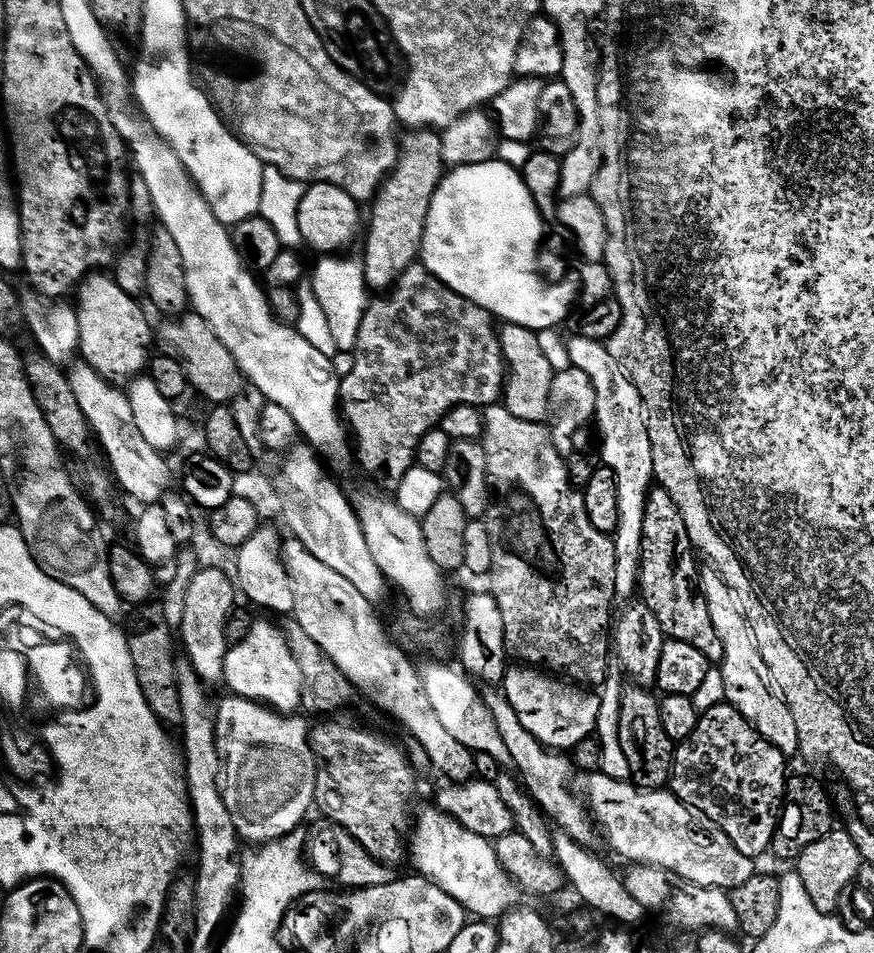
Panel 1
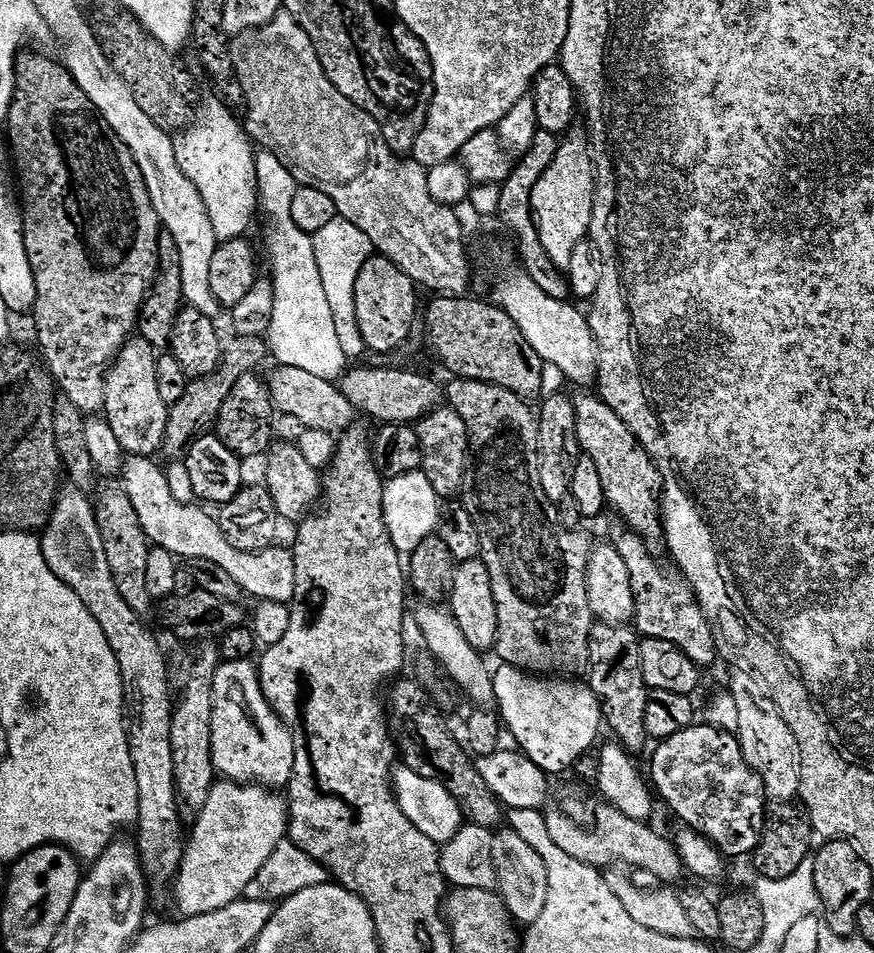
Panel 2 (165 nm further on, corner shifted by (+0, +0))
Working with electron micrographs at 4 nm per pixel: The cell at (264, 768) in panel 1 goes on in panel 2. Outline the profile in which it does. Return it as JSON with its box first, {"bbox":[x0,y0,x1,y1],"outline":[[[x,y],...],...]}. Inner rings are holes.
{"bbox":[172,778,288,917],"outline":[[[220,778],[213,783],[205,804],[195,813],[194,818],[196,821],[192,824],[192,837],[187,837],[185,841],[180,866],[172,883],[172,900],[176,902],[177,913],[183,917],[218,910],[243,895],[246,883],[254,878],[276,843],[285,839],[288,806],[285,797],[271,787],[256,782]]]}

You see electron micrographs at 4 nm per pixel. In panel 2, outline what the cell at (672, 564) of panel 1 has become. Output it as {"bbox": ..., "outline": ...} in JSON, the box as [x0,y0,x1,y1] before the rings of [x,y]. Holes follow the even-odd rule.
{"bbox":[571,390,662,538],"outline":[[[576,390],[571,393],[572,405],[574,406],[574,422],[576,433],[583,455],[590,457],[595,468],[598,470],[598,478],[602,478],[602,490],[604,499],[609,509],[613,508],[615,514],[629,529],[645,538],[656,536],[660,532],[660,484],[662,477],[656,462],[648,455],[648,452],[638,442],[638,438],[628,429],[626,422],[606,406],[606,402],[592,390]]]}

